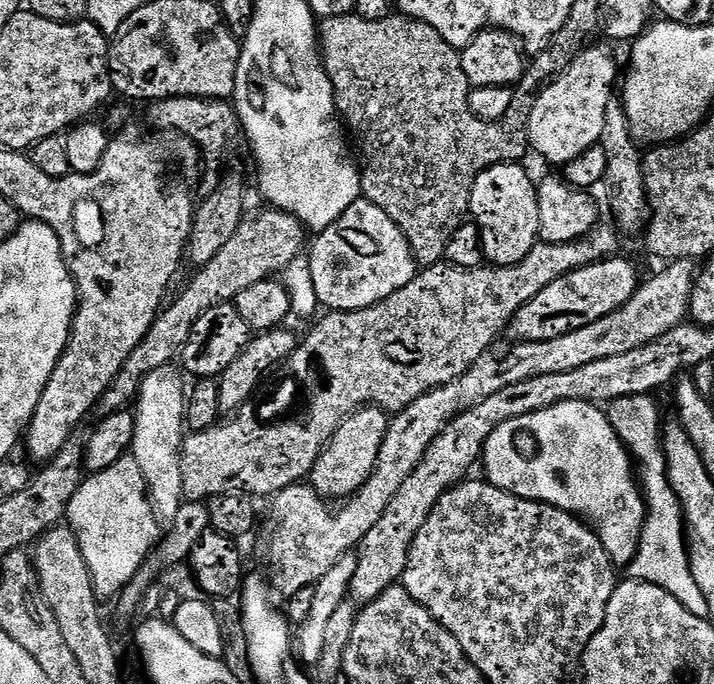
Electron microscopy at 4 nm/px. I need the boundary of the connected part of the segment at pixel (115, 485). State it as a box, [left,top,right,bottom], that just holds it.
[66,455,158,598]

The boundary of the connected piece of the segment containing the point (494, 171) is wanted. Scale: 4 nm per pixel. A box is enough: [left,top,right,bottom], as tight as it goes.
[470,163,540,266]

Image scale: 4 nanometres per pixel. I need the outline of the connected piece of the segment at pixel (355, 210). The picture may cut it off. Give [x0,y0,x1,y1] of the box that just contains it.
[306,198,418,312]

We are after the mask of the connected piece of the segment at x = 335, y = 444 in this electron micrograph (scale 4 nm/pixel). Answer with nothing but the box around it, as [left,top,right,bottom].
[310,406,389,502]

